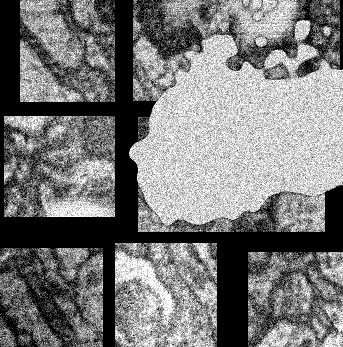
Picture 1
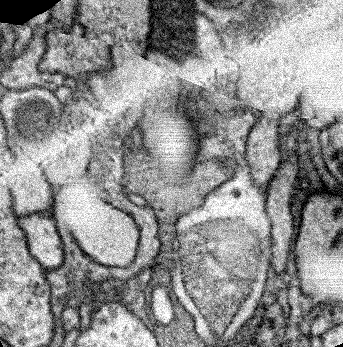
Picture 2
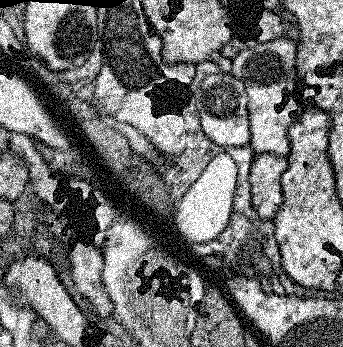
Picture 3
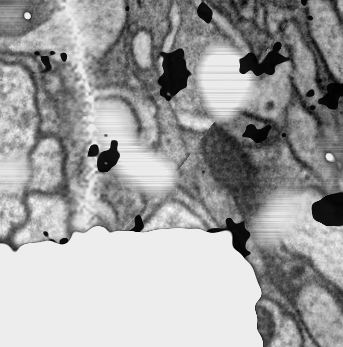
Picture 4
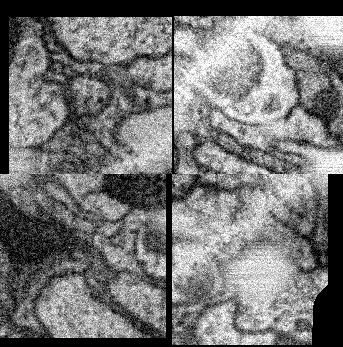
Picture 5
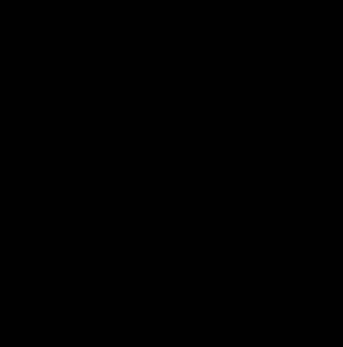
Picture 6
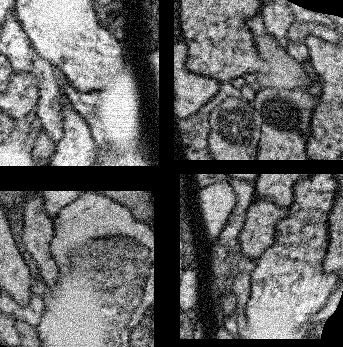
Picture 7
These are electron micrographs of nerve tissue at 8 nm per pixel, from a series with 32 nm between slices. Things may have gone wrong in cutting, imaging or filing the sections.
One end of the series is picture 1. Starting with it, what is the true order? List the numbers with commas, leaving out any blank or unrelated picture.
1, 5, 3, 7, 4, 2

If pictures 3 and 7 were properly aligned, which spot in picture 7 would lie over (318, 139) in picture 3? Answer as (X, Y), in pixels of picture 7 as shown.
(324, 202)

